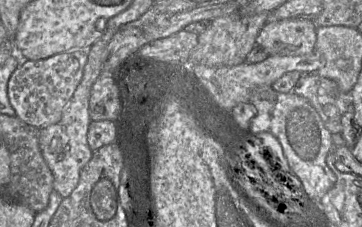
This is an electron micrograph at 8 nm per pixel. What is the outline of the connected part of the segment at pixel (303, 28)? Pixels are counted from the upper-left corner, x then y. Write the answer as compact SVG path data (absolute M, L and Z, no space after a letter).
M288 18L268 21L259 32L256 44L268 55L296 56L315 50L317 28L312 20Z

